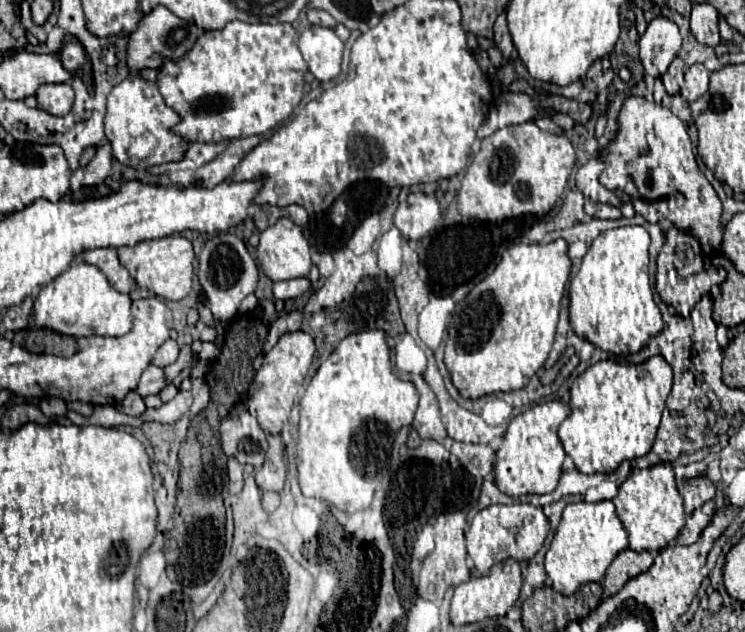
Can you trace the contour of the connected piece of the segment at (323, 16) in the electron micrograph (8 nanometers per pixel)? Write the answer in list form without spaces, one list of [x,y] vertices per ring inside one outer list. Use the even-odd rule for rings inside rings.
[[[308,8],[308,20],[316,26],[326,26],[326,28],[336,28],[336,20],[324,12],[324,10],[316,10],[316,8]]]

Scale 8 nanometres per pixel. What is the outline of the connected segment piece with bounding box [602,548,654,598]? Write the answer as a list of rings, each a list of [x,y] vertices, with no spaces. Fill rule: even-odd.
[[[630,548],[622,550],[606,570],[606,578],[602,582],[604,598],[610,598],[612,594],[616,594],[634,576],[644,574],[652,566],[652,562],[654,562],[654,556],[650,552],[634,552]]]

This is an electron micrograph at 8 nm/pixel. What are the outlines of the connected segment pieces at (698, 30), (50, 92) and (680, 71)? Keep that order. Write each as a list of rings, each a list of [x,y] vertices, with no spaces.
[[[694,4],[690,16],[690,30],[698,42],[708,46],[718,46],[720,44],[718,12],[710,4]]]
[[[44,84],[36,92],[38,108],[54,114],[54,116],[64,116],[70,112],[74,104],[74,90],[70,84]]]
[[[674,58],[668,72],[662,76],[662,82],[670,96],[676,96],[680,92],[680,86],[684,82],[684,62],[680,58]]]

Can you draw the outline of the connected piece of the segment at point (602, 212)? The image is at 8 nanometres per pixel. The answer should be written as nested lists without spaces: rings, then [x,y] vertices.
[[[598,204],[598,210],[596,210],[594,218],[600,218],[600,220],[616,220],[616,218],[622,218],[622,214],[620,214],[620,210],[616,206]]]

